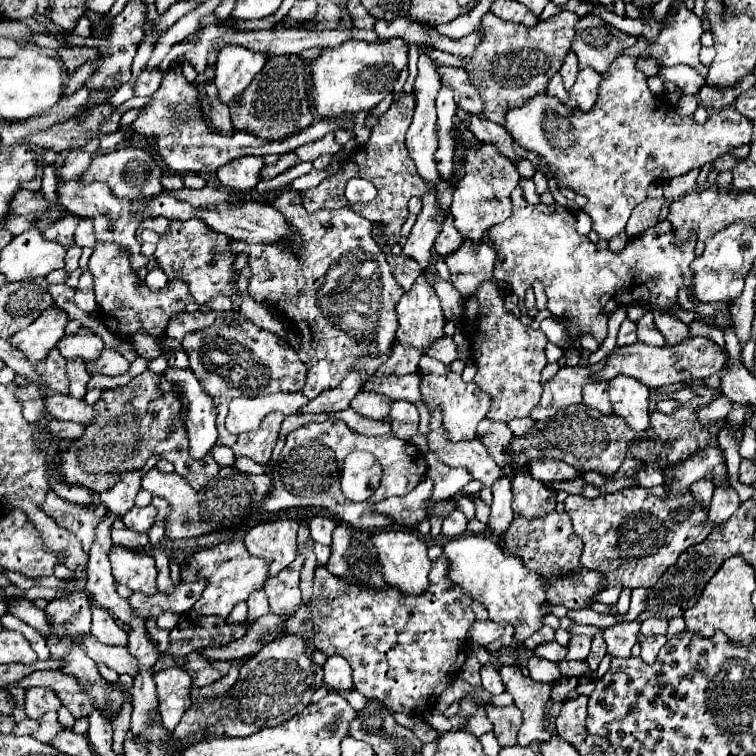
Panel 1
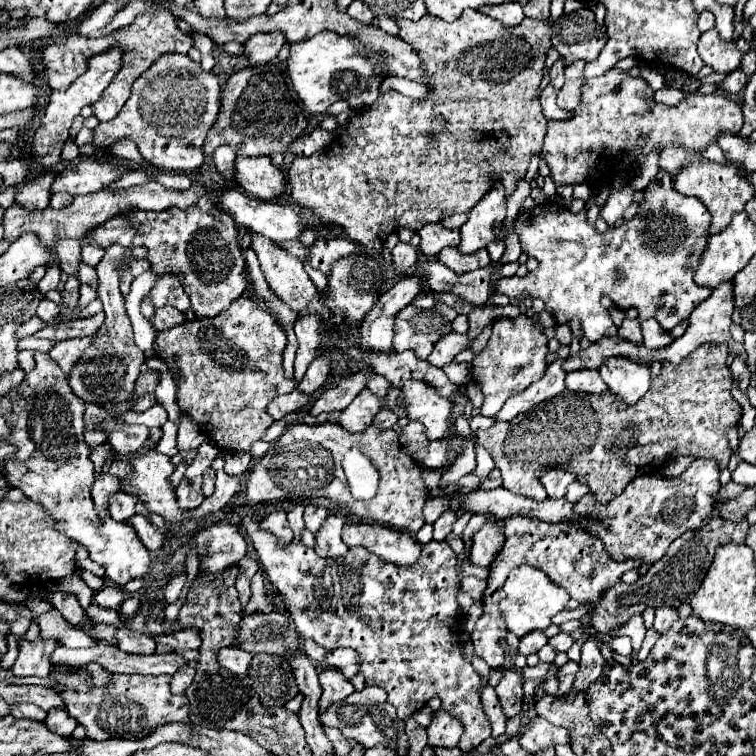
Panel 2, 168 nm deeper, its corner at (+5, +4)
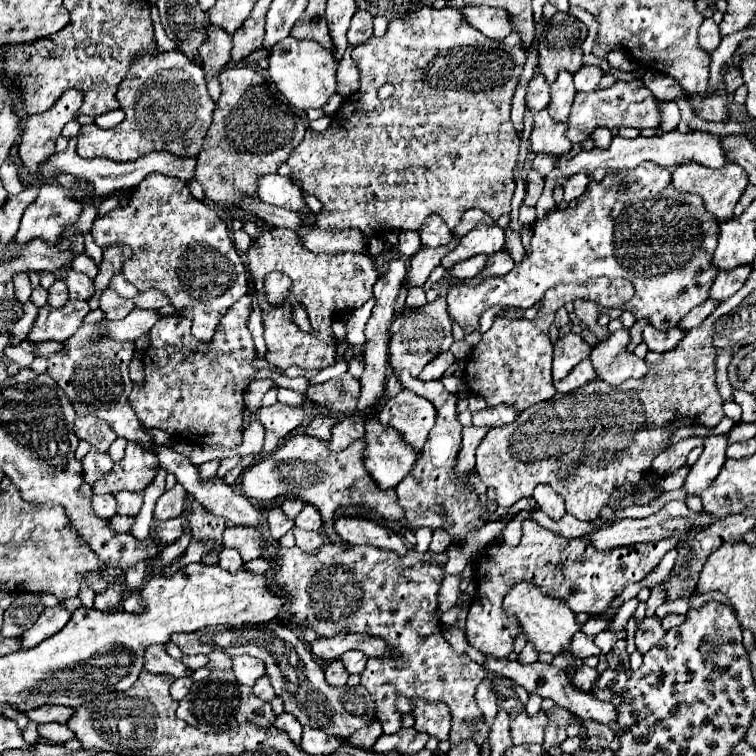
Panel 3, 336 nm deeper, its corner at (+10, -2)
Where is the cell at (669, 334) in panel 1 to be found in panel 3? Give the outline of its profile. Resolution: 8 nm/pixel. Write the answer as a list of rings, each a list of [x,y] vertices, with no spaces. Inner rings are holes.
[[[708,298],[706,302],[702,302],[698,308],[694,308],[694,310],[690,310],[682,320],[680,320],[680,328],[682,330],[690,330],[690,328],[696,328],[698,324],[702,324],[714,310],[718,308],[718,300],[712,300],[712,298]]]

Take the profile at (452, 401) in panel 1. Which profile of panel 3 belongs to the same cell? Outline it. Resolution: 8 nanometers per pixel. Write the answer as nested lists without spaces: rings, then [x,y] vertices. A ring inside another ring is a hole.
[[[402,390],[384,404],[378,420],[382,426],[398,430],[402,440],[420,452],[436,422],[436,408],[430,400],[420,398],[410,390]]]

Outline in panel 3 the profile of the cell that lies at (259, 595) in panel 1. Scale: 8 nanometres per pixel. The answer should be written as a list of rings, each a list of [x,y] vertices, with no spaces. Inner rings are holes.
[[[224,548],[222,554],[220,554],[220,562],[218,562],[222,568],[228,568],[228,572],[236,572],[236,568],[244,566],[242,558],[240,558],[240,552],[236,548]]]

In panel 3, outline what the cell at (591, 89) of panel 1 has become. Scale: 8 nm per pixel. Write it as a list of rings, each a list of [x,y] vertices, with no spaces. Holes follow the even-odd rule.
[[[566,70],[558,72],[556,82],[550,86],[550,104],[546,108],[554,120],[558,120],[558,122],[568,120],[574,94],[576,94],[576,88],[572,82],[572,74]]]

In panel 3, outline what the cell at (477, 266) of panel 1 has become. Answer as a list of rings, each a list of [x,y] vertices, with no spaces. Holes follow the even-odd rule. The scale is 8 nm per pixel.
[[[478,254],[478,256],[472,256],[472,258],[464,260],[462,264],[456,264],[456,266],[450,270],[450,274],[452,274],[454,278],[466,280],[466,278],[478,276],[484,266],[486,266],[486,256],[484,256],[484,254]]]

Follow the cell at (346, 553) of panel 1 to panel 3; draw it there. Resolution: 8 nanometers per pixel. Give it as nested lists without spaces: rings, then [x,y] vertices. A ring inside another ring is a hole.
[[[294,528],[294,538],[296,538],[296,546],[302,548],[304,552],[310,552],[324,544],[324,536],[320,532],[306,532],[306,530]]]

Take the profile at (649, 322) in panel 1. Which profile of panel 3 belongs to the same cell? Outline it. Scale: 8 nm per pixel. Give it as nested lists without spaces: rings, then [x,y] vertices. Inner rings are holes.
[[[646,326],[644,330],[644,342],[648,344],[648,348],[652,352],[668,352],[668,350],[674,350],[680,340],[684,338],[684,330],[680,330],[678,326],[666,330],[666,332],[660,332],[660,330],[654,330],[652,326]]]

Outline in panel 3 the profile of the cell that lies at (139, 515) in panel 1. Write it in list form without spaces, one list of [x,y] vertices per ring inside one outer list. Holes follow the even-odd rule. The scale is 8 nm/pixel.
[[[110,494],[92,496],[92,512],[102,518],[112,518],[116,514],[116,498]]]

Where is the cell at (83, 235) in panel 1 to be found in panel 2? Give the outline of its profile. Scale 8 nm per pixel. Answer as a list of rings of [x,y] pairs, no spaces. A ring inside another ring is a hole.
[[[89,240],[89,242],[81,248],[81,258],[83,258],[85,264],[95,266],[95,262],[99,262],[99,258],[103,258],[103,248],[101,248],[95,240]]]

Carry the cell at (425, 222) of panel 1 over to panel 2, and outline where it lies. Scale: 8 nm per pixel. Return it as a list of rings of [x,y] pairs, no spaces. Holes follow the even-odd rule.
[[[401,242],[397,244],[393,250],[393,266],[397,272],[405,272],[411,266],[415,266],[415,262],[419,260],[419,248],[413,246],[411,242]]]

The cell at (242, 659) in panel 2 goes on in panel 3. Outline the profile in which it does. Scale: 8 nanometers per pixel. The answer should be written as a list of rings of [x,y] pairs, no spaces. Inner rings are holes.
[[[244,654],[244,656],[234,656],[232,660],[234,660],[234,674],[238,682],[244,686],[254,686],[254,682],[266,674],[264,662],[254,656]]]

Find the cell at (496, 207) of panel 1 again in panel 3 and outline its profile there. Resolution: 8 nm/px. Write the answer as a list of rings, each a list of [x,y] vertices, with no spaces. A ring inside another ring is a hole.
[[[478,224],[472,232],[468,232],[466,236],[460,238],[458,246],[454,250],[450,250],[444,258],[442,258],[442,266],[446,270],[450,270],[454,264],[472,258],[476,254],[490,254],[490,252],[498,252],[504,246],[504,230],[498,226],[486,226],[486,224]]]

